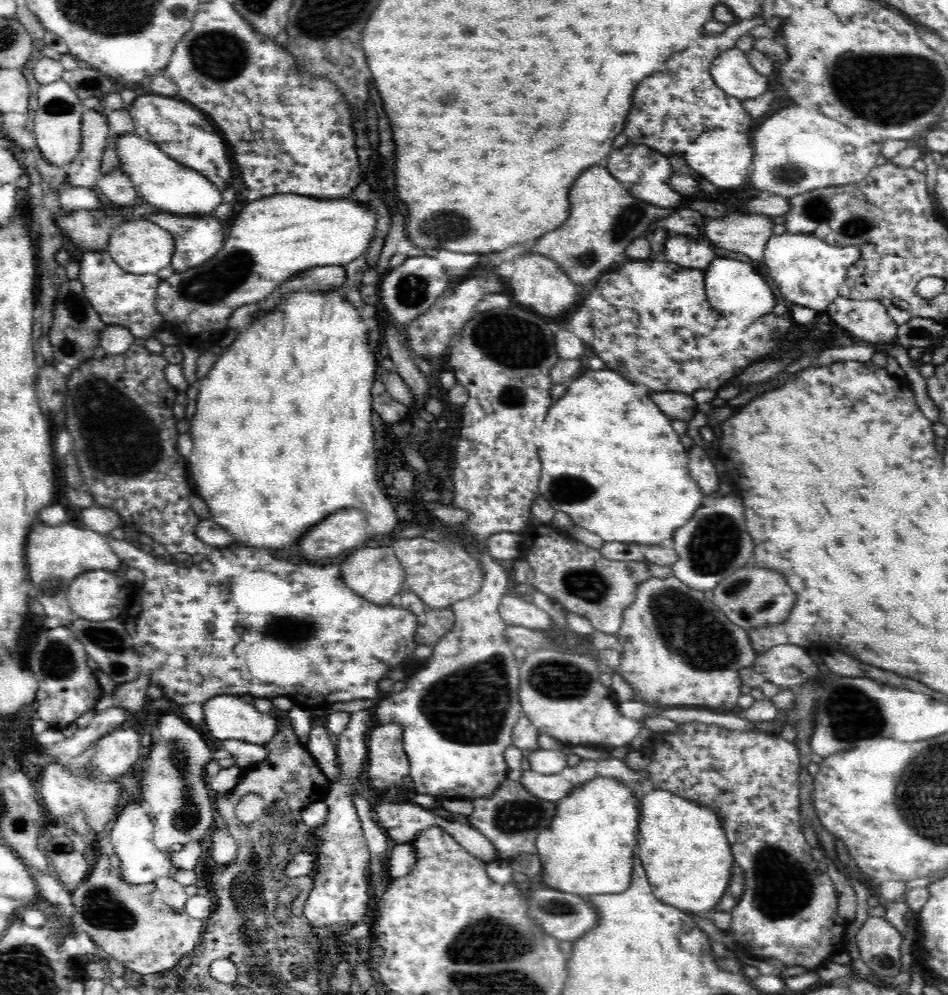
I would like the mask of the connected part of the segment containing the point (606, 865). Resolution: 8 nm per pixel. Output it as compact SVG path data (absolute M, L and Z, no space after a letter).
M596 778L582 788L575 789L556 804L556 816L550 826L542 830L539 838L539 854L544 886L568 894L620 894L628 890L634 870L634 846L637 844L640 799L634 796L632 787L609 778Z

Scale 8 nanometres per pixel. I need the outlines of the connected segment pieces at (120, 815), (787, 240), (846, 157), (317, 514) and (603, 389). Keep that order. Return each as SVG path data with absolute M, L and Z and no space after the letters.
M133 798L117 812L109 833L114 853L118 855L118 870L128 884L153 883L160 876L174 876L177 868L171 861L171 855L166 855L156 848L153 841L153 824L148 821L148 808L142 800Z
M798 233L773 235L765 243L761 267L768 267L770 283L779 300L787 305L800 304L819 313L826 312L829 304L839 296L848 267L856 262L858 252L852 246L832 246L815 236Z
M788 106L760 122L752 132L753 161L750 184L782 198L798 197L816 189L839 188L863 181L881 154L879 143L865 140L838 121L802 106Z
M340 288L332 292L290 292L284 296L284 300L278 302L278 310L258 316L258 320L252 322L246 330L239 331L236 342L222 354L222 358L218 358L218 362L200 382L200 394L196 402L198 410L196 410L196 416L192 420L192 430L190 430L194 438L194 450L188 458L188 472L196 486L194 491L198 490L202 500L208 504L208 510L212 514L211 519L227 530L236 542L242 542L246 546L286 550L288 546L294 546L306 534L306 530L314 528L325 517L349 508L360 509L378 536L394 534L398 526L398 516L394 512L392 502L384 496L382 488L378 486L374 430L371 422L372 385L380 368L379 356L374 354L368 346L367 329L360 311L362 310L354 308L345 296L340 294Z
M590 370L582 376L578 376L568 392L548 410L545 426L542 428L542 435L539 437L539 458L541 461L540 474L540 495L544 498L555 511L565 512L579 527L591 530L600 535L604 542L626 542L629 544L638 544L641 546L652 546L652 544L666 545L670 544L672 534L676 528L684 526L694 512L702 506L704 494L700 494L698 486L690 480L690 470L688 470L688 454L686 448L680 444L678 434L672 428L672 420L664 414L663 410L658 408L657 404L650 398L651 390L644 389L644 385L634 386L633 382L624 380L624 377L615 370Z

